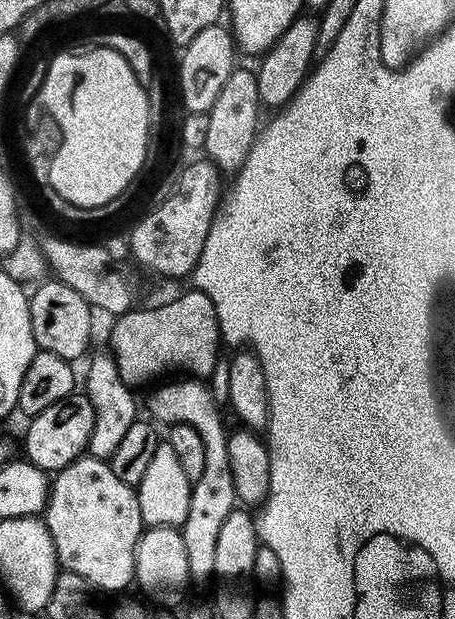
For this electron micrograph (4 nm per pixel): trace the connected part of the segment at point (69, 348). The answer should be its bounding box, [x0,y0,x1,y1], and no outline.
[29,277,95,361]

